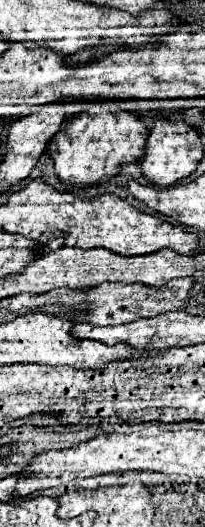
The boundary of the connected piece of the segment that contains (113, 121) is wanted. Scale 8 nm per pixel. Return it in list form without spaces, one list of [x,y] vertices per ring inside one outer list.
[[[115,113],[89,119],[87,115],[75,115],[63,123],[55,135],[55,145],[49,147],[49,155],[55,165],[57,177],[73,187],[91,187],[101,185],[115,177],[121,171],[123,163],[133,163],[143,157],[143,147],[147,141],[149,129],[139,123],[133,113]]]

